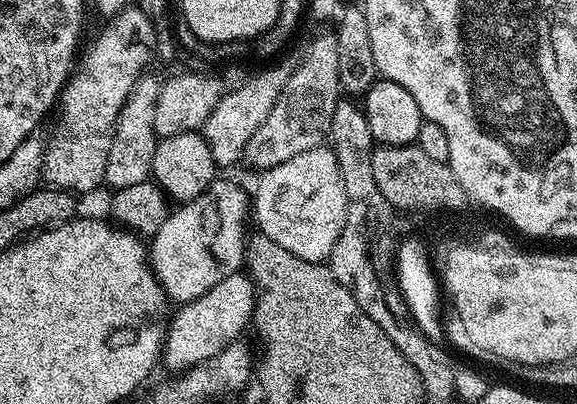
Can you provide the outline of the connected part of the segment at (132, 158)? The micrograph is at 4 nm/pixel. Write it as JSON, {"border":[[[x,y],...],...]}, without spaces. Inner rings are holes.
{"border":[[[148,74],[140,75],[134,83],[133,90],[130,91],[130,97],[126,100],[126,105],[122,107],[122,116],[125,119],[114,129],[114,141],[110,147],[108,166],[106,167],[105,183],[107,185],[111,184],[111,189],[117,190],[128,186],[136,186],[140,182],[151,179],[150,167],[152,166],[156,143],[152,121],[154,119],[154,107],[158,101],[159,87],[159,77],[148,76]]]}

